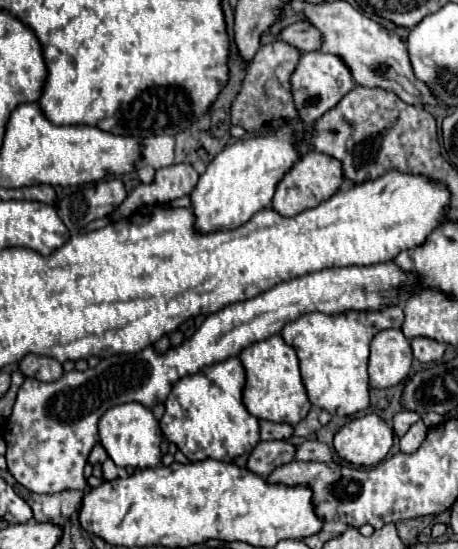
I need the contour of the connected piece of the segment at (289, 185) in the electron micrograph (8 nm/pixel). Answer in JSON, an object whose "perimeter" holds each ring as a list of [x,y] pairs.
{"perimeter":[[[307,150],[305,156],[285,174],[285,178],[279,182],[275,196],[273,196],[273,208],[283,216],[295,216],[303,210],[319,206],[319,202],[325,202],[331,198],[343,184],[343,166],[337,158],[331,158],[329,154],[321,154],[317,150]]]}

